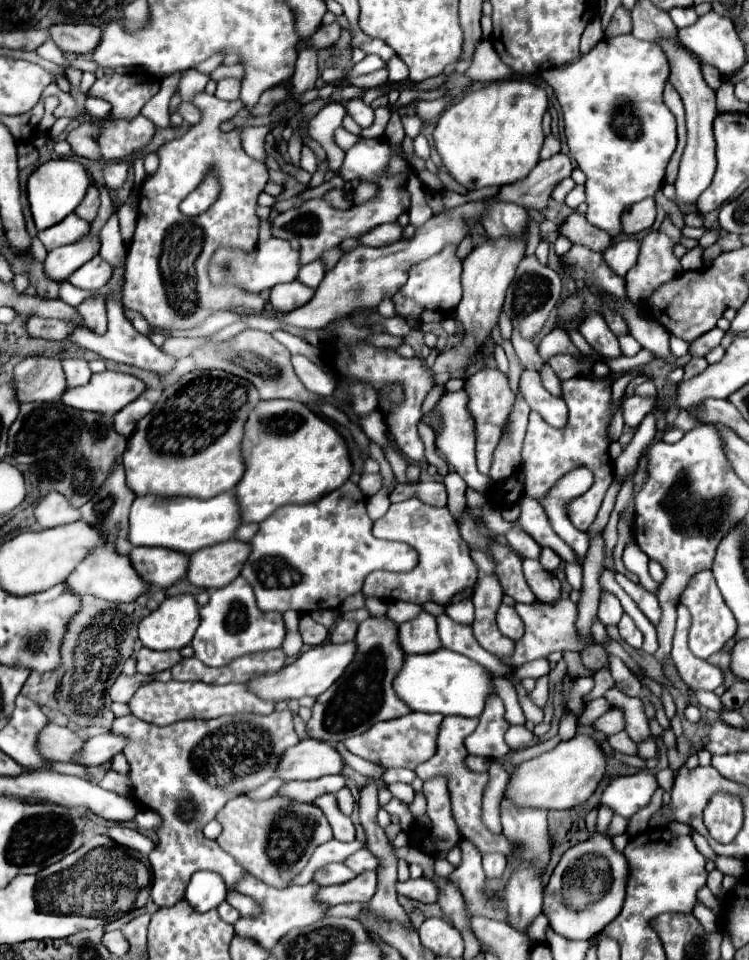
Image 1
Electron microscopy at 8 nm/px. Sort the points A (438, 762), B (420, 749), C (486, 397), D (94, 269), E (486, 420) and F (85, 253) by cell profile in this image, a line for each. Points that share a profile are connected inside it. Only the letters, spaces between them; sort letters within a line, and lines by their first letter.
A
B
C E
D
F

